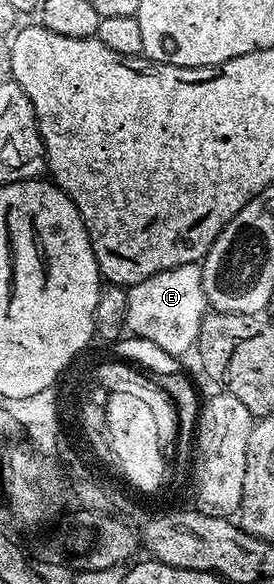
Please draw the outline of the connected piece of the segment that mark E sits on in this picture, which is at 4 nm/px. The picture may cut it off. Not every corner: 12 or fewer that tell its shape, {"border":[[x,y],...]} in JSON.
{"border":[[199,263],[127,288],[127,326],[178,357],[209,311]]}

